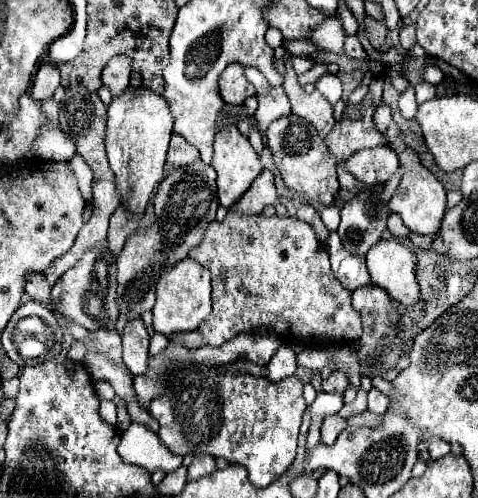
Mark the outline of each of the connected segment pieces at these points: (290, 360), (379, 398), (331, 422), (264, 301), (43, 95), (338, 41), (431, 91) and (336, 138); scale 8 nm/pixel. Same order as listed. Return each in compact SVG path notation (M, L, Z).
M281 346L267 364L267 378L271 382L279 382L287 376L293 376L295 370L297 370L295 358L297 358L297 354L293 352L291 346Z
M377 388L369 390L369 400L367 400L367 408L375 414L381 414L387 408L387 396L381 394Z
M337 414L327 416L325 422L323 422L323 426L321 426L321 442L327 444L327 446L333 444L343 428L345 428L345 420L343 418L339 418Z
M229 212L223 222L209 222L203 240L189 252L189 256L199 260L201 266L207 266L213 280L213 310L199 326L207 346L221 346L237 334L257 328L275 330L277 334L291 334L291 340L299 336L299 342L306 347L320 346L320 340L351 342L361 338L361 314L351 304L351 292L333 276L329 254L307 222L297 218L267 218L263 214L239 216Z
M43 64L39 66L33 86L31 86L31 96L37 100L47 100L53 96L53 92L59 86L59 70L55 70L55 66Z
M327 18L319 28L315 28L309 36L321 50L325 52L335 52L335 54L343 54L343 44L345 44L345 28L341 24L341 20L335 18Z
M421 80L417 86L415 86L415 92L417 92L417 102L425 102L425 100L431 100L435 98L435 86Z
M373 78L369 84L369 90L365 98L361 100L361 114L357 118L351 118L345 112L341 112L341 118L335 122L333 130L325 138L329 152L339 160L339 158L349 158L361 148L375 148L383 144L383 134L377 130L373 122L373 114L377 106L383 104L381 98L383 92L383 82L379 78Z

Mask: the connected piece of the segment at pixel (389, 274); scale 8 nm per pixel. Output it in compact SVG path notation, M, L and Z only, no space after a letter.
M379 240L367 252L367 268L373 284L385 288L399 304L411 306L419 300L417 258L399 240Z

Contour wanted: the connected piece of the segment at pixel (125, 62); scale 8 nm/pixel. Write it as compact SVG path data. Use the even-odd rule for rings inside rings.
M113 56L101 72L101 82L113 92L113 96L119 96L129 86L129 74L131 74L131 60L127 56Z

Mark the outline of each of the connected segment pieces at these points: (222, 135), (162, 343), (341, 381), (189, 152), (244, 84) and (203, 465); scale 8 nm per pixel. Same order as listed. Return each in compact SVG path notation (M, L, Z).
M235 124L221 126L219 132L215 134L215 144L213 146L215 146L215 152L213 152L211 166L217 170L219 202L221 202L221 206L231 208L233 202L237 202L243 196L243 192L247 192L247 188L251 186L251 182L263 172L263 166L259 162L257 152L249 144L247 136L243 136Z
M153 334L151 336L151 348L149 348L149 352L151 352L151 356L157 356L159 352L163 352L165 348L167 348L167 344L169 344L169 340L163 336L163 334Z
M331 372L325 380L323 380L323 390L325 392L335 392L335 394L343 394L345 388L349 386L349 380L343 372Z
M172 133L169 150L166 161L175 164L175 166L189 166L193 160L199 158L199 150L195 146L189 144L187 140L183 140L182 136Z
M231 64L223 70L219 78L219 90L221 90L221 98L233 106L241 106L245 98L255 96L255 88L245 78L241 64Z
M199 454L193 458L191 466L189 466L189 474L187 474L187 480L197 480L201 476L207 476L215 470L215 458L209 456L209 454Z

